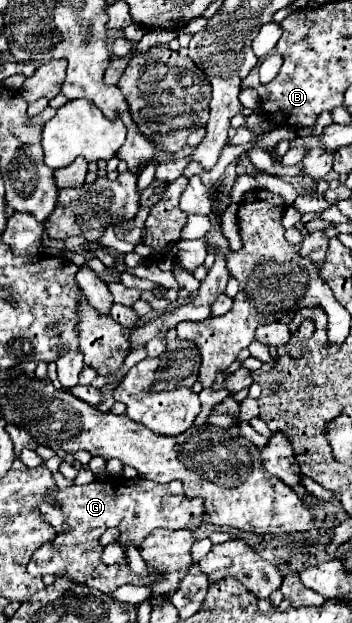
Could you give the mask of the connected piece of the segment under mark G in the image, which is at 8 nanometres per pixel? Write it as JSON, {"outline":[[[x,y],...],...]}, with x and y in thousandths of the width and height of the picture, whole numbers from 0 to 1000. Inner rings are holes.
{"outline":[[[409,767],[381,770],[267,770],[250,780],[199,780],[188,787],[159,790],[159,812],[114,809],[114,822],[125,822],[125,835],[159,848],[159,867],[148,876],[119,876],[85,902],[91,918],[108,921],[159,921],[165,915],[188,915],[193,928],[222,937],[250,937],[278,944],[284,950],[313,953],[347,937],[420,937],[438,931],[432,912],[420,912],[420,925],[381,921],[364,905],[347,909],[301,909],[278,902],[284,873],[278,864],[301,848],[341,848],[341,873],[375,867],[381,876],[398,873],[409,860],[420,860],[438,848],[563,848],[568,828],[580,825],[580,809],[568,799],[528,799],[511,774],[449,777]],[[176,841],[193,841],[193,851],[176,851]]]}

